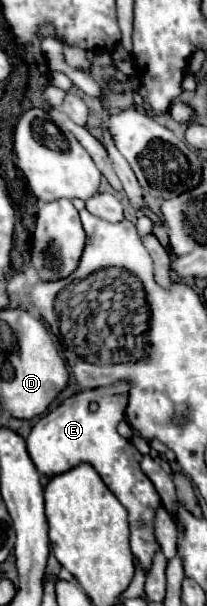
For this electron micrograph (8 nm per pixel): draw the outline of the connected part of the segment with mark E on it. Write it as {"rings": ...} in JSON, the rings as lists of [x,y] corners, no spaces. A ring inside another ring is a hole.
{"rings":[[[116,381],[108,387],[98,387],[90,391],[76,393],[64,399],[54,411],[46,413],[30,431],[26,445],[28,453],[36,465],[36,469],[48,477],[64,473],[74,465],[86,461],[90,463],[108,489],[118,497],[118,501],[126,507],[130,519],[130,547],[138,565],[150,569],[152,555],[158,551],[154,541],[154,511],[160,505],[160,497],[150,483],[150,479],[140,469],[140,451],[132,445],[132,441],[118,435],[116,425],[124,419],[124,411],[128,405],[130,381]],[[90,401],[98,403],[98,411],[92,413],[88,409]]]}

